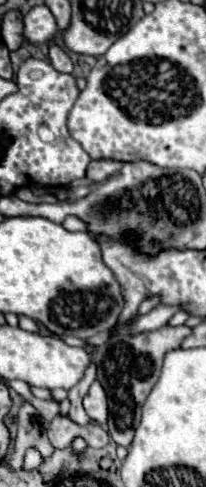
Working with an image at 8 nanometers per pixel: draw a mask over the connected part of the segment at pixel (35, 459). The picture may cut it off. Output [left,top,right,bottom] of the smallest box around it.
[24,447,44,471]

